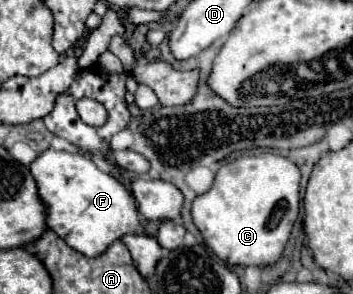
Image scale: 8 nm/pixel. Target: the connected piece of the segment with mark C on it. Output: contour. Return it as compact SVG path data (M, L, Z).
M277 154L243 156L219 168L209 192L193 200L193 222L205 244L231 266L273 266L299 216L299 168Z

